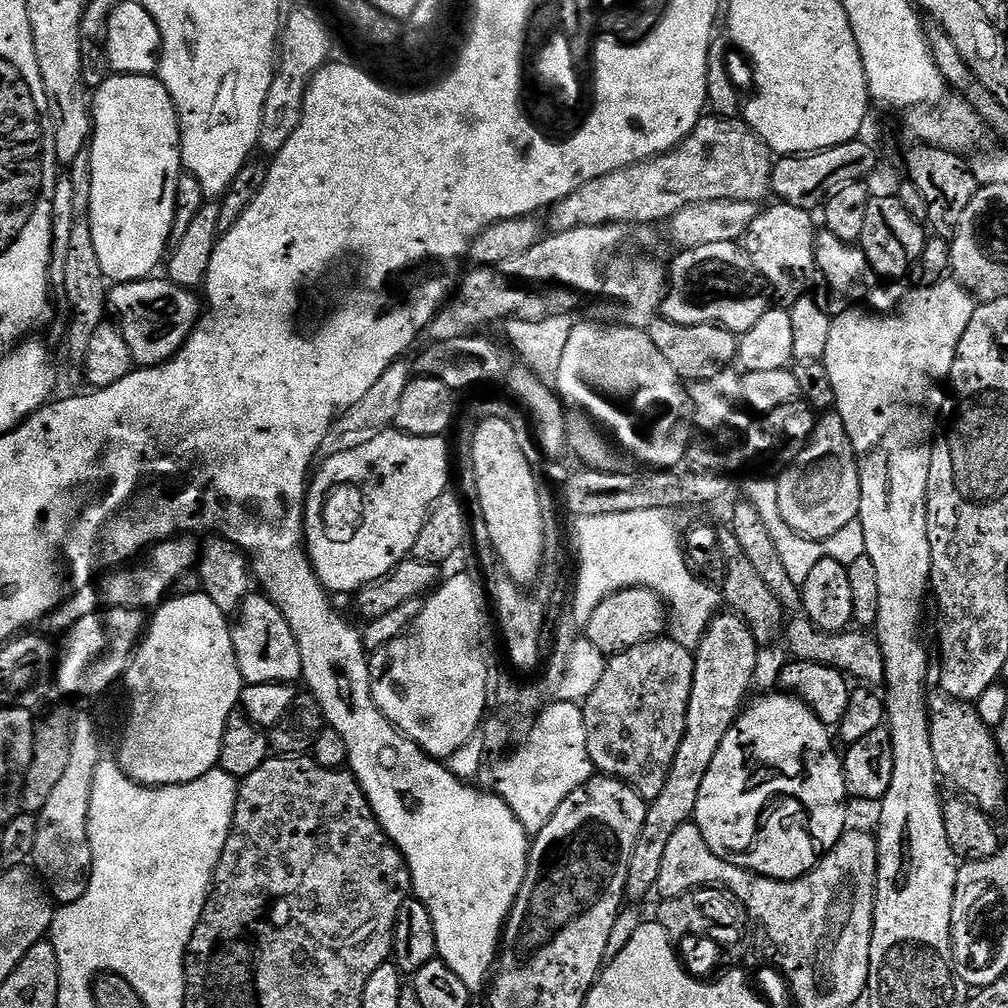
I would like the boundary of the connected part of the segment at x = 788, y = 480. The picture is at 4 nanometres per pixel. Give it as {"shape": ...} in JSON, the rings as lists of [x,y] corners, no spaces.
{"shape":[[[829,410],[817,419],[816,429],[802,454],[779,473],[776,489],[782,522],[807,540],[830,538],[858,519],[860,471],[856,465],[856,451],[852,449],[846,426],[842,426],[842,418],[836,411]]]}

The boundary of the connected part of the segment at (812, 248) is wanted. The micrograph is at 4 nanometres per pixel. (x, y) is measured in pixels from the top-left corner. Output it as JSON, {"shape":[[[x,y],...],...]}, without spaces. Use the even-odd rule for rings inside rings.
{"shape":[[[783,202],[773,203],[773,208],[757,211],[754,222],[748,228],[746,251],[754,266],[764,277],[764,283],[781,305],[790,306],[798,298],[809,295],[812,283],[817,283],[816,225],[812,212]]]}

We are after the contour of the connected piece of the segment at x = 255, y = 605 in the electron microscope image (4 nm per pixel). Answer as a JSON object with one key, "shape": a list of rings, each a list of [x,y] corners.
{"shape":[[[250,594],[244,599],[244,605],[231,625],[240,677],[245,685],[295,685],[302,677],[302,654],[298,654],[294,630],[290,630],[286,618],[280,613],[280,607],[275,602],[268,599],[267,595],[256,595]]]}

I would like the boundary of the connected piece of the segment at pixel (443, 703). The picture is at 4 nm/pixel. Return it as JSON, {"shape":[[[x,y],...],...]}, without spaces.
{"shape":[[[452,576],[447,580],[448,577],[424,600],[422,614],[418,614],[407,632],[370,656],[372,697],[378,710],[424,753],[441,762],[447,761],[454,750],[466,746],[468,739],[481,731],[484,707],[488,700],[490,704],[488,660],[480,644],[482,626],[486,623],[485,597],[480,596],[480,588],[472,576]]]}

